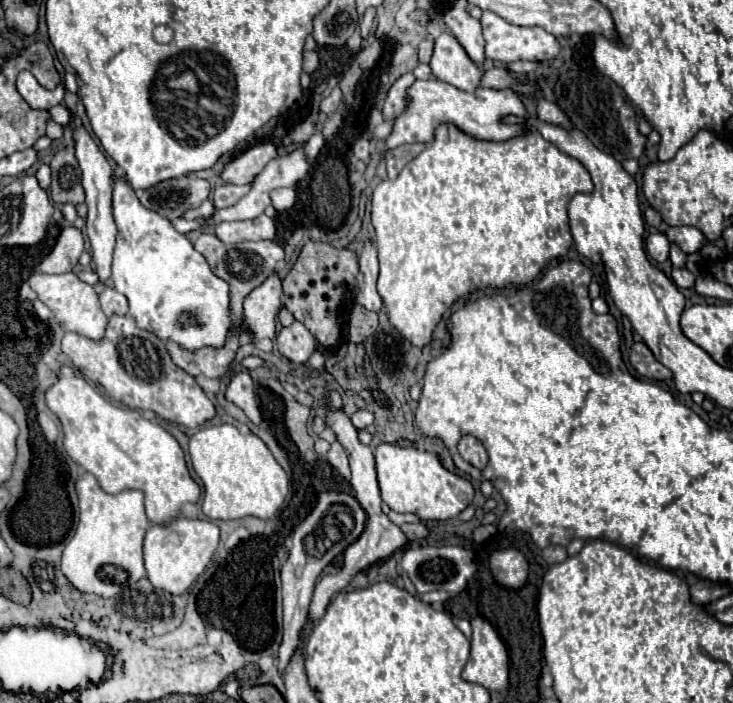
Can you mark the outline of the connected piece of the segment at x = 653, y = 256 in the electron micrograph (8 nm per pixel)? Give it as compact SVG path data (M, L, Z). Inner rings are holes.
M654 232L646 238L646 254L650 256L650 260L656 260L660 264L668 260L668 252L670 252L670 244L662 232Z

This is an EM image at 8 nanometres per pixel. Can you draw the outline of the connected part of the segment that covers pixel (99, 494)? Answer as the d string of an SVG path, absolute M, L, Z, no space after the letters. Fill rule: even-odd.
M92 474L78 478L76 492L80 498L80 524L62 554L62 572L80 592L112 598L146 576L142 540L150 522L144 514L144 494L140 490L106 494Z

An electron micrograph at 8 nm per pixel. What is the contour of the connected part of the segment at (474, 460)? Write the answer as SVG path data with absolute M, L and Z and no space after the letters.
M474 436L462 438L458 450L460 450L460 456L462 456L466 462L470 462L472 466L476 466L476 468L484 468L486 462L488 462L488 454L486 454L484 446L482 446Z

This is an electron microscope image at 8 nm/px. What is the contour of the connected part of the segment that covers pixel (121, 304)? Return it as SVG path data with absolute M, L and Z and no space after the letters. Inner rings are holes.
M104 286L104 290L100 292L100 304L102 304L102 310L104 310L106 316L114 316L114 314L126 316L128 314L126 296L122 296L120 292L116 292L110 286Z

